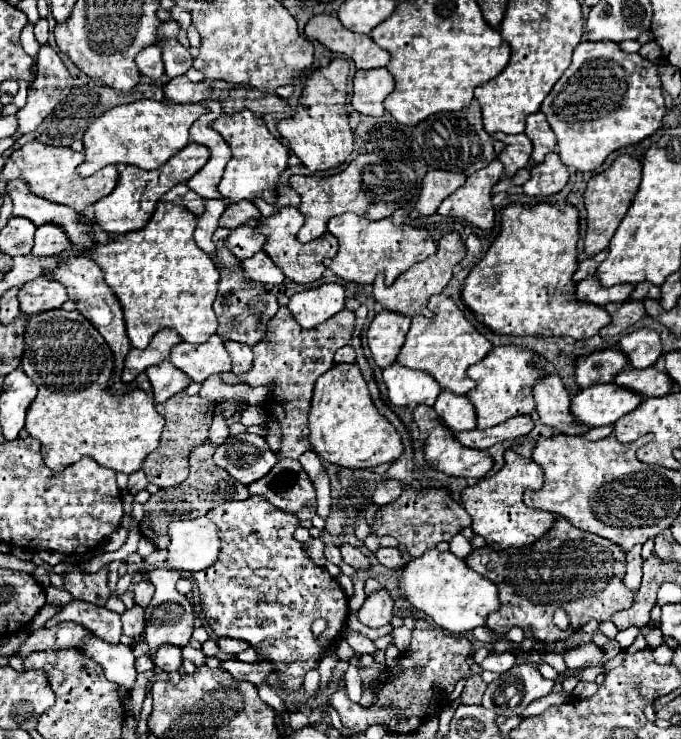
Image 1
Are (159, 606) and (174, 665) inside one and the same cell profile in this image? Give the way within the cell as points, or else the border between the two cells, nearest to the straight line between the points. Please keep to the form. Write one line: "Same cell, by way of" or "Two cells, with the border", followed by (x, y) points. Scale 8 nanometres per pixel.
Two cells, with the border (152, 657), (155, 657), (157, 650), (162, 645), (165, 644), (174, 645), (182, 649)

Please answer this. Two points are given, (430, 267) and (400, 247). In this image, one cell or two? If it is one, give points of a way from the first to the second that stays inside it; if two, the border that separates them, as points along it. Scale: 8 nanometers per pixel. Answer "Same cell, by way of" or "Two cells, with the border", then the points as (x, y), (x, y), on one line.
Two cells, with the border (376, 279), (378, 275), (382, 274), (384, 283), (387, 286), (391, 286), (411, 266), (435, 254), (438, 248), (437, 240)

